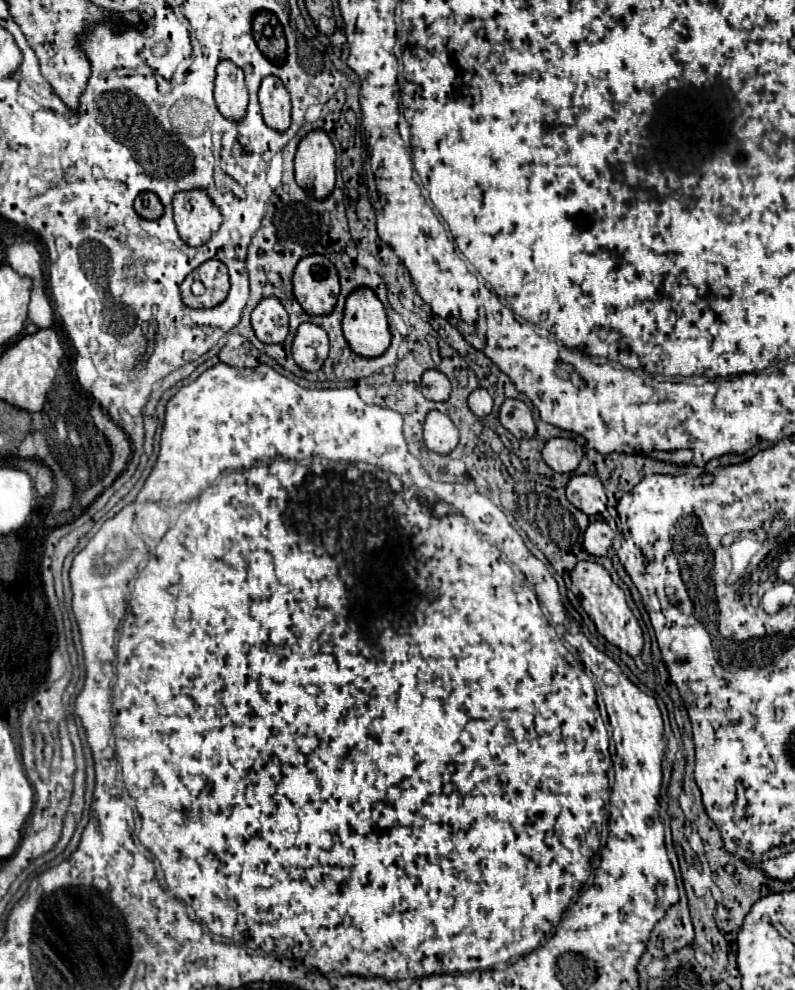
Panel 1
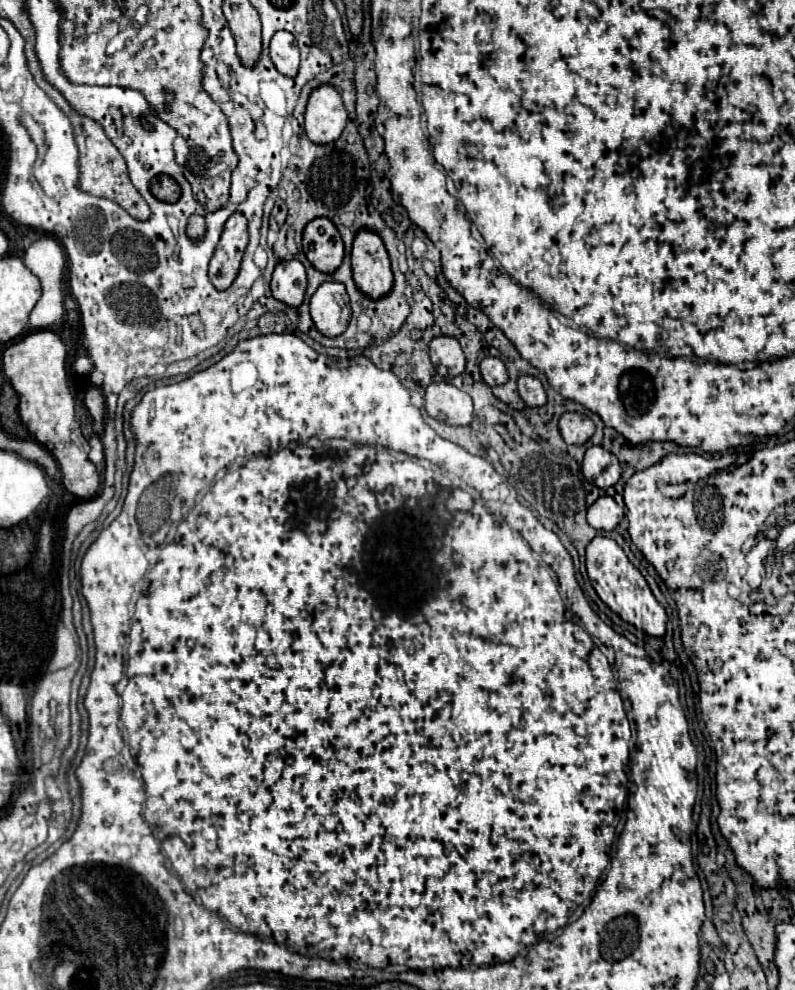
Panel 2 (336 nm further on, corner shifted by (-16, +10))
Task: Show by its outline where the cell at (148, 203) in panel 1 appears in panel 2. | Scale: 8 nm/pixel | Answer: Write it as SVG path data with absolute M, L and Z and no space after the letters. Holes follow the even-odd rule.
M154 176L150 182L150 192L162 202L176 202L180 198L180 186L170 176Z

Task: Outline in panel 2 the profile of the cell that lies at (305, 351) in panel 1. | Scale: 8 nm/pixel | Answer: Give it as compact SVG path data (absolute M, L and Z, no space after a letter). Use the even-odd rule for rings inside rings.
M324 282L324 286L320 286L310 300L310 314L318 332L330 338L340 336L348 328L346 322L340 322L344 306L336 302L336 296L342 296L344 306L348 306L348 294L344 286L340 282Z

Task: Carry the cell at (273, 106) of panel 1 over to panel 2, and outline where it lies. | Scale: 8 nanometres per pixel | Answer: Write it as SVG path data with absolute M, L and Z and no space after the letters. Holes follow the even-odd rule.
M276 32L270 42L270 58L276 66L276 70L284 76L294 78L298 74L300 66L300 52L298 46L288 32Z

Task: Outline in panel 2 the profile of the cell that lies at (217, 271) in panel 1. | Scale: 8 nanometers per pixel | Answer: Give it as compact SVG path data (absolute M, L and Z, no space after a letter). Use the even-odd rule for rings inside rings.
M232 214L224 226L222 238L210 260L210 282L216 290L226 290L234 282L242 254L248 244L246 218L242 214Z

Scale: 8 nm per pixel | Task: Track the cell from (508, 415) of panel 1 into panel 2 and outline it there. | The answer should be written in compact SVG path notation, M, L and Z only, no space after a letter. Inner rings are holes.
M520 376L518 378L518 394L532 408L546 404L546 392L542 388L542 382L534 376Z

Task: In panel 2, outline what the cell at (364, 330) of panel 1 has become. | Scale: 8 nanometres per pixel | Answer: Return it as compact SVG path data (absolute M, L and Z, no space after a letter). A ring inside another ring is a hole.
M360 230L352 248L352 272L358 290L370 298L380 300L392 292L394 276L390 270L388 252L378 234Z

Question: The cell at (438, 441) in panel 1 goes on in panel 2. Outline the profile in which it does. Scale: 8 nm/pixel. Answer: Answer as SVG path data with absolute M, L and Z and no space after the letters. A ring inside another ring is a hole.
M434 382L426 388L426 412L450 426L472 422L472 398L446 382Z

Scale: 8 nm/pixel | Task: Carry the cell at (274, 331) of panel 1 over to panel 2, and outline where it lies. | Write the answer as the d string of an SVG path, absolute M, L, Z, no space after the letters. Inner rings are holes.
M284 260L272 274L272 296L292 308L298 308L306 292L306 272L298 260Z

